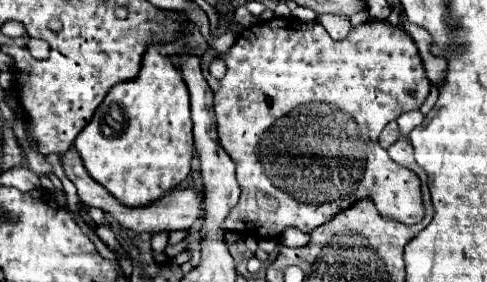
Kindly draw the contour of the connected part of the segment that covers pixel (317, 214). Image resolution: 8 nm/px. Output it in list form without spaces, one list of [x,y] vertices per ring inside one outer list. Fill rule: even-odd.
[[[275,16],[271,20],[265,20],[265,22],[249,26],[247,30],[243,30],[237,36],[237,40],[235,40],[233,48],[229,50],[229,54],[223,56],[227,72],[225,72],[225,76],[221,80],[217,80],[217,78],[213,78],[209,74],[209,64],[211,64],[211,60],[215,56],[217,56],[217,52],[209,50],[201,58],[201,72],[205,72],[205,80],[209,80],[207,84],[213,90],[213,110],[215,110],[215,116],[217,116],[219,144],[235,160],[237,182],[241,186],[241,198],[239,198],[237,206],[229,210],[229,216],[223,222],[223,228],[227,232],[241,232],[241,234],[249,234],[249,236],[257,236],[257,238],[277,238],[287,228],[299,228],[301,232],[311,232],[313,228],[329,222],[335,214],[347,210],[349,206],[353,206],[357,200],[363,200],[363,198],[371,198],[377,204],[377,212],[381,212],[381,216],[385,216],[387,220],[397,220],[401,224],[417,224],[423,218],[423,202],[421,202],[421,190],[419,190],[417,176],[413,172],[409,172],[407,168],[395,164],[377,142],[381,130],[391,120],[397,120],[403,112],[419,110],[421,104],[425,102],[425,98],[429,96],[429,90],[431,90],[431,84],[429,84],[429,80],[425,76],[417,46],[403,30],[391,26],[387,20],[377,20],[375,18],[375,20],[367,20],[365,24],[353,28],[345,40],[335,42],[325,32],[325,28],[321,28],[321,24],[317,24],[317,22],[305,24],[305,22],[301,22],[301,20],[293,18],[293,16],[287,16],[287,18],[277,18]],[[411,88],[415,88],[415,96],[409,94]],[[311,142],[339,142],[339,144],[337,146],[333,144],[331,150],[325,152],[321,158],[311,158]]]

